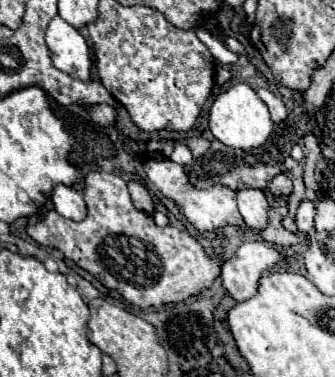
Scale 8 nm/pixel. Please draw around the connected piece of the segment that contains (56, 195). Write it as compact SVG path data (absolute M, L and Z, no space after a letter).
M57 184L51 192L51 202L53 202L55 210L69 220L83 220L87 214L83 194L73 186Z

